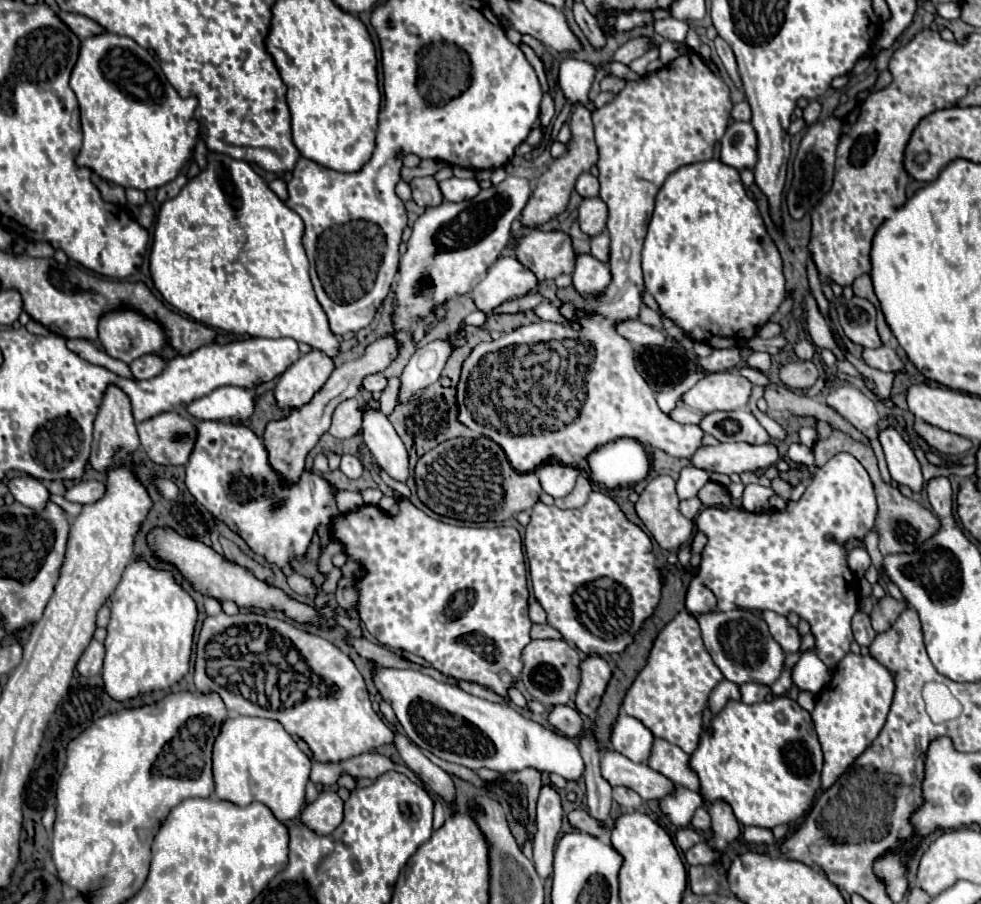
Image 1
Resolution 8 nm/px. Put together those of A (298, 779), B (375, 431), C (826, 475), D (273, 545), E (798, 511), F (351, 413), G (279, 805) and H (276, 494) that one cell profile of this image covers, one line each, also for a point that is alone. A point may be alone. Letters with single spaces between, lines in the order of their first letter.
A G
B
C E
D H
F

